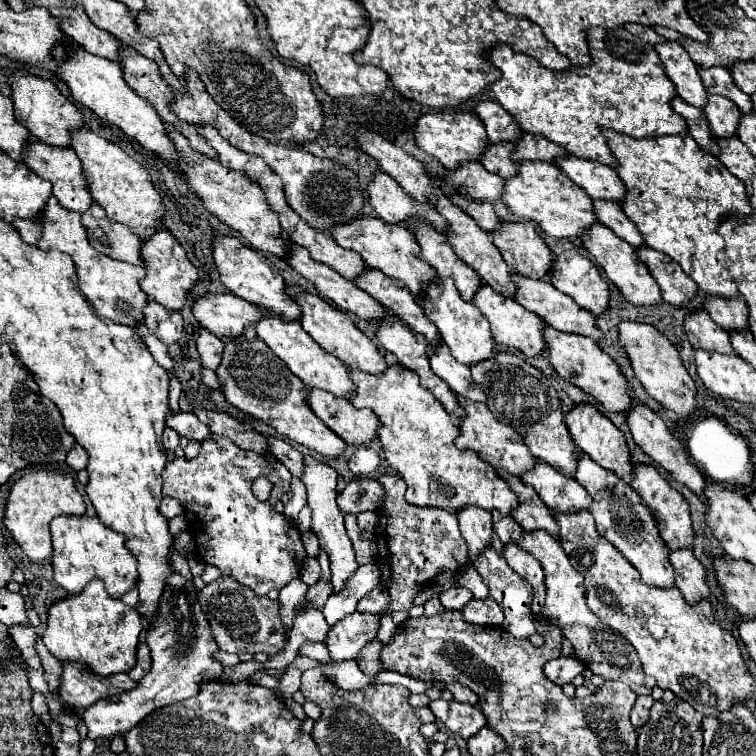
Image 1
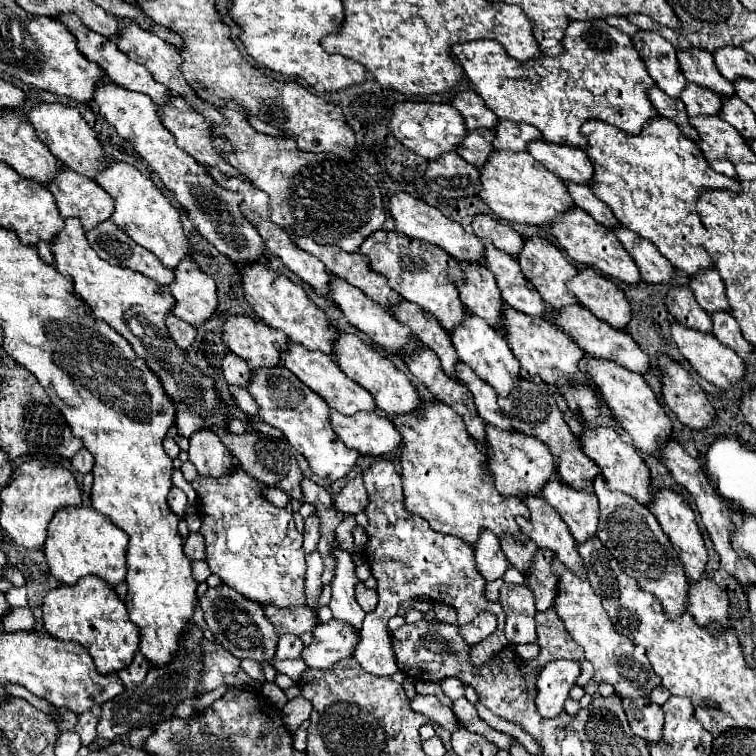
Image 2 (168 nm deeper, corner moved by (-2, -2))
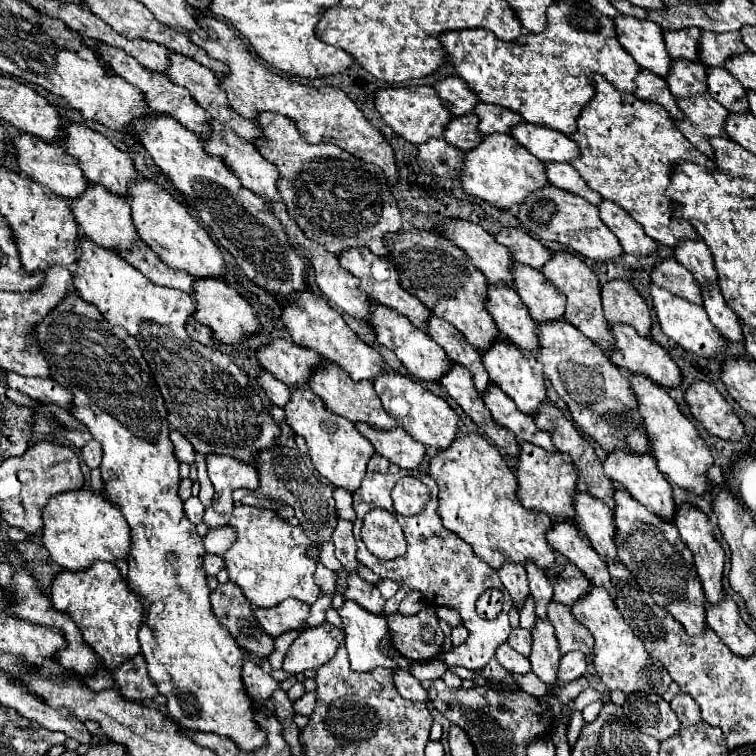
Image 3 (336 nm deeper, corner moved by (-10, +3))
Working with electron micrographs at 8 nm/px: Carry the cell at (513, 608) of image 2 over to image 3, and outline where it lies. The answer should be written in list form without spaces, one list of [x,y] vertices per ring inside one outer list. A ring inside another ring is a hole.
[[[537,618],[537,624],[531,634],[533,634],[533,652],[529,656],[531,668],[545,684],[555,684],[559,670],[559,648],[551,622]]]

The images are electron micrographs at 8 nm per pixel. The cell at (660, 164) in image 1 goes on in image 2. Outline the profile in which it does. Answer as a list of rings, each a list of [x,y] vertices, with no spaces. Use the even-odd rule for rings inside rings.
[[[659,117],[655,121],[649,121],[641,135],[633,137],[627,133],[621,133],[619,129],[603,123],[603,121],[585,121],[581,131],[589,139],[587,155],[593,161],[595,177],[591,181],[591,189],[595,197],[599,197],[603,203],[607,203],[615,217],[631,231],[635,231],[639,237],[651,241],[661,255],[665,255],[677,269],[685,271],[689,277],[697,275],[699,269],[715,269],[715,261],[709,257],[705,247],[701,245],[701,239],[705,237],[705,227],[697,213],[697,201],[703,193],[715,191],[715,189],[727,189],[733,191],[737,181],[731,177],[725,177],[707,165],[707,159],[703,157],[699,145],[691,139],[687,139],[675,121],[667,117]]]

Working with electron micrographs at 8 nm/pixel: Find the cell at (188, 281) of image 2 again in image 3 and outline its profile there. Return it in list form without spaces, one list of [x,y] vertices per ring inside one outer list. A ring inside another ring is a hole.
[[[199,278],[195,282],[195,302],[197,302],[197,310],[195,310],[195,320],[201,320],[201,324],[207,324],[213,330],[213,340],[221,342],[221,344],[241,344],[243,340],[247,340],[253,334],[261,332],[261,324],[255,316],[255,310],[251,308],[251,304],[237,294],[237,290],[233,290],[229,284],[225,284],[223,280],[215,280],[215,278]]]

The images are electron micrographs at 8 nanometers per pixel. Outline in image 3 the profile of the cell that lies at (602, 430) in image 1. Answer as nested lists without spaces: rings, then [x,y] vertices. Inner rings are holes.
[[[613,452],[613,454],[607,456],[605,474],[611,480],[619,482],[649,512],[653,512],[655,516],[659,516],[663,520],[673,520],[677,506],[675,506],[675,500],[673,500],[673,494],[671,494],[671,484],[657,470],[657,464],[655,464],[653,456],[627,456],[627,452]]]

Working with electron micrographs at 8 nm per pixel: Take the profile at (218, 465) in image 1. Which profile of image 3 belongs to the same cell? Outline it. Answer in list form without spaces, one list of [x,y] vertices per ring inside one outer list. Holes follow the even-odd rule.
[[[237,504],[231,516],[231,526],[237,532],[237,542],[225,554],[225,568],[229,580],[235,582],[247,602],[259,608],[271,608],[285,598],[297,598],[313,604],[319,598],[319,588],[313,582],[315,564],[307,560],[307,546],[311,544],[301,526],[289,526],[273,510]]]

